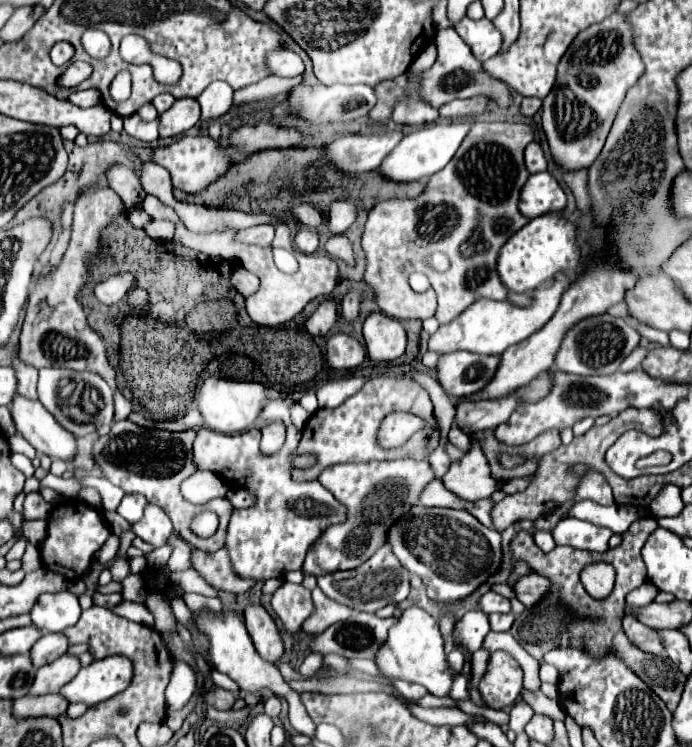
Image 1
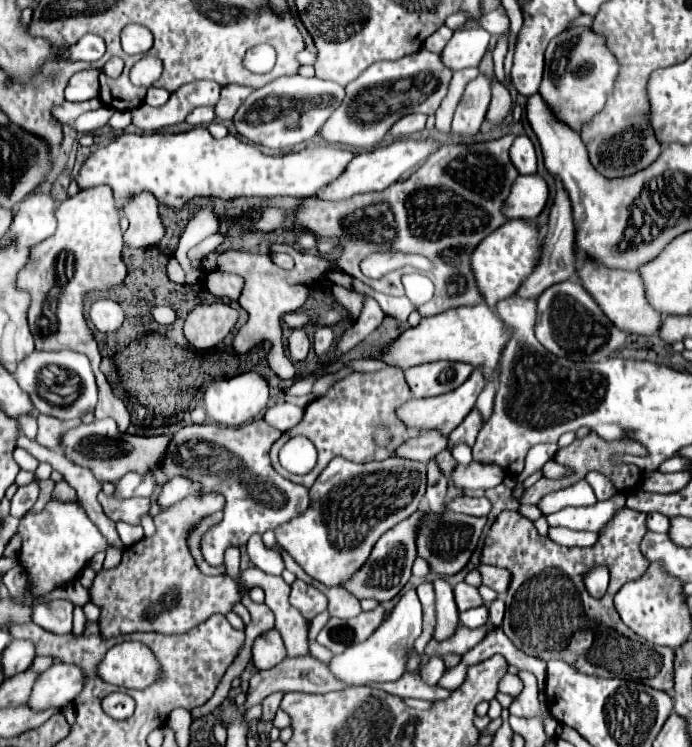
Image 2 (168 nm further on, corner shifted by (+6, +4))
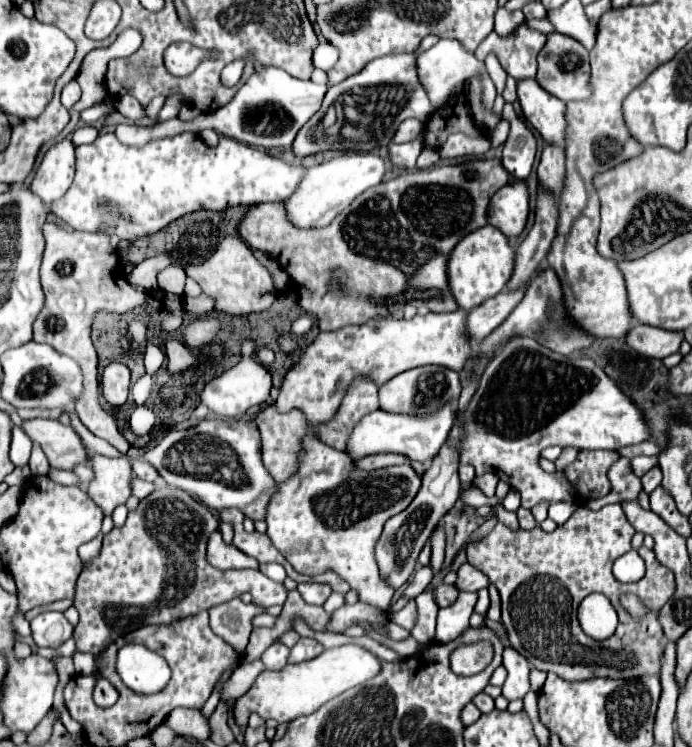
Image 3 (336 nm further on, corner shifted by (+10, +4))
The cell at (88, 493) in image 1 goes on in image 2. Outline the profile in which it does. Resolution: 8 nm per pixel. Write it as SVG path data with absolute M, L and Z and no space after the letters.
M99 492L97 499L111 520L127 522L131 526L141 526L141 518L151 510L151 498L117 500L115 496L105 496Z

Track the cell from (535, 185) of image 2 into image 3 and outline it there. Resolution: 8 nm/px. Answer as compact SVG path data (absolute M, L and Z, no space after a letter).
M525 182L507 184L491 198L489 224L493 228L499 228L507 238L519 236L523 232L527 216L529 216L529 192Z

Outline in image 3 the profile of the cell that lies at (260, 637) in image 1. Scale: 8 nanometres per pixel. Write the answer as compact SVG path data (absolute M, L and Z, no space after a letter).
M283 644L269 646L261 656L267 670L281 670L287 664L287 658L289 658L289 648Z

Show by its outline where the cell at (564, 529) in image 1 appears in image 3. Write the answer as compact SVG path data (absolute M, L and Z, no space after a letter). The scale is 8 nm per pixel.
M555 502L549 506L549 518L561 526L561 524L565 524L565 520L569 520L569 516L573 514L575 508L577 506L573 502Z

